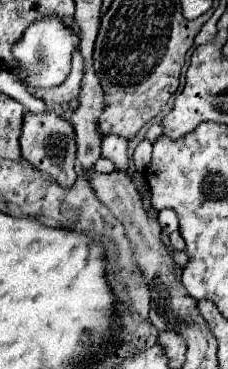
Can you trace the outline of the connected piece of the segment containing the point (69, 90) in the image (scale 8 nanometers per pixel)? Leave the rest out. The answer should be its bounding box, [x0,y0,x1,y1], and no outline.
[31,50,85,104]

